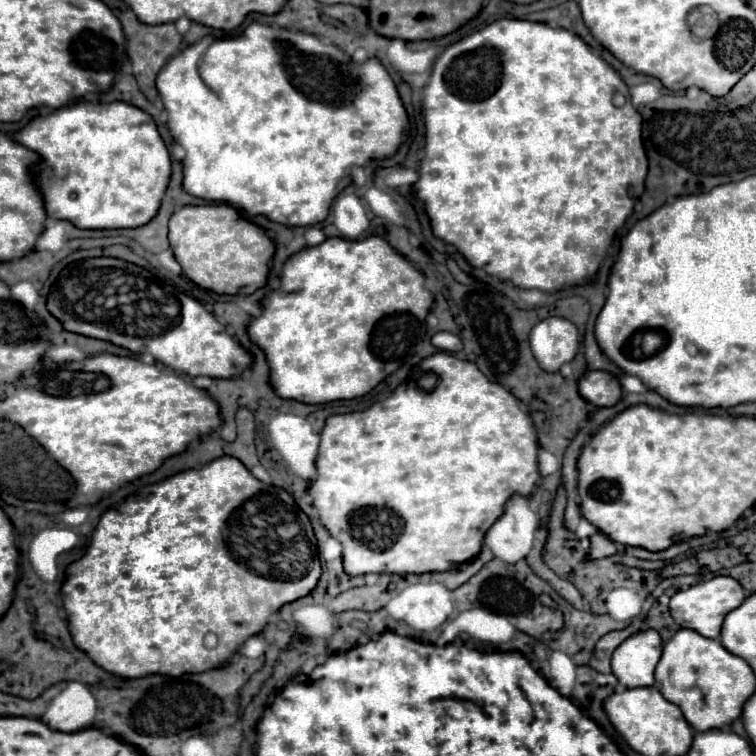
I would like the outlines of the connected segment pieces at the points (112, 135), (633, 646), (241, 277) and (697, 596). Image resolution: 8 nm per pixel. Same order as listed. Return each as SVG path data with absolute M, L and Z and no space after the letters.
M78 101L56 109L52 115L32 119L14 139L42 157L34 173L44 195L48 217L66 219L80 229L136 229L148 225L158 215L170 183L172 161L154 119L146 111L130 103Z
M648 629L626 639L612 655L612 673L622 687L654 685L654 669L662 657L662 639L658 631Z
M232 205L182 207L170 219L170 245L188 279L220 295L252 295L264 287L276 245L266 231L244 219Z
M714 577L702 583L696 583L692 587L688 587L686 591L678 591L672 599L670 599L670 613L674 617L674 621L680 627L692 629L704 637L710 639L718 639L720 637L720 629L724 623L724 617L734 611L736 607L740 607L746 599L746 593L742 589L742 585L732 579L732 577Z

